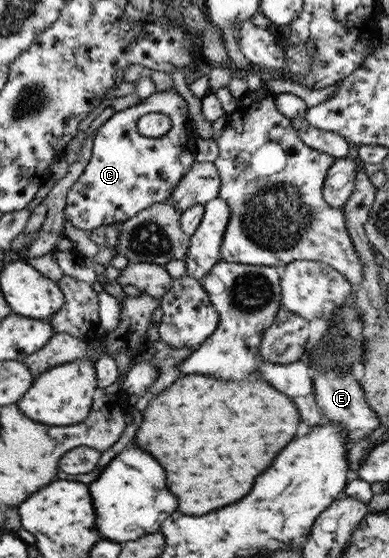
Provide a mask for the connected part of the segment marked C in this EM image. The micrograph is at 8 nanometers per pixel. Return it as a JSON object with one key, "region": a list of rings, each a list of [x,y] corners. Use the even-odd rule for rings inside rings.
{"region":[[[174,89],[155,91],[139,104],[134,104],[121,112],[115,112],[105,124],[98,128],[94,136],[91,158],[78,180],[68,191],[64,209],[68,222],[75,229],[86,232],[114,224],[114,222],[123,223],[154,203],[167,202],[174,192],[174,187],[178,185],[182,177],[186,176],[195,161],[195,151],[199,140],[196,133],[195,125],[189,117],[186,100]],[[154,112],[168,116],[172,123],[170,130],[156,138],[140,135],[136,124],[142,116]]]}

